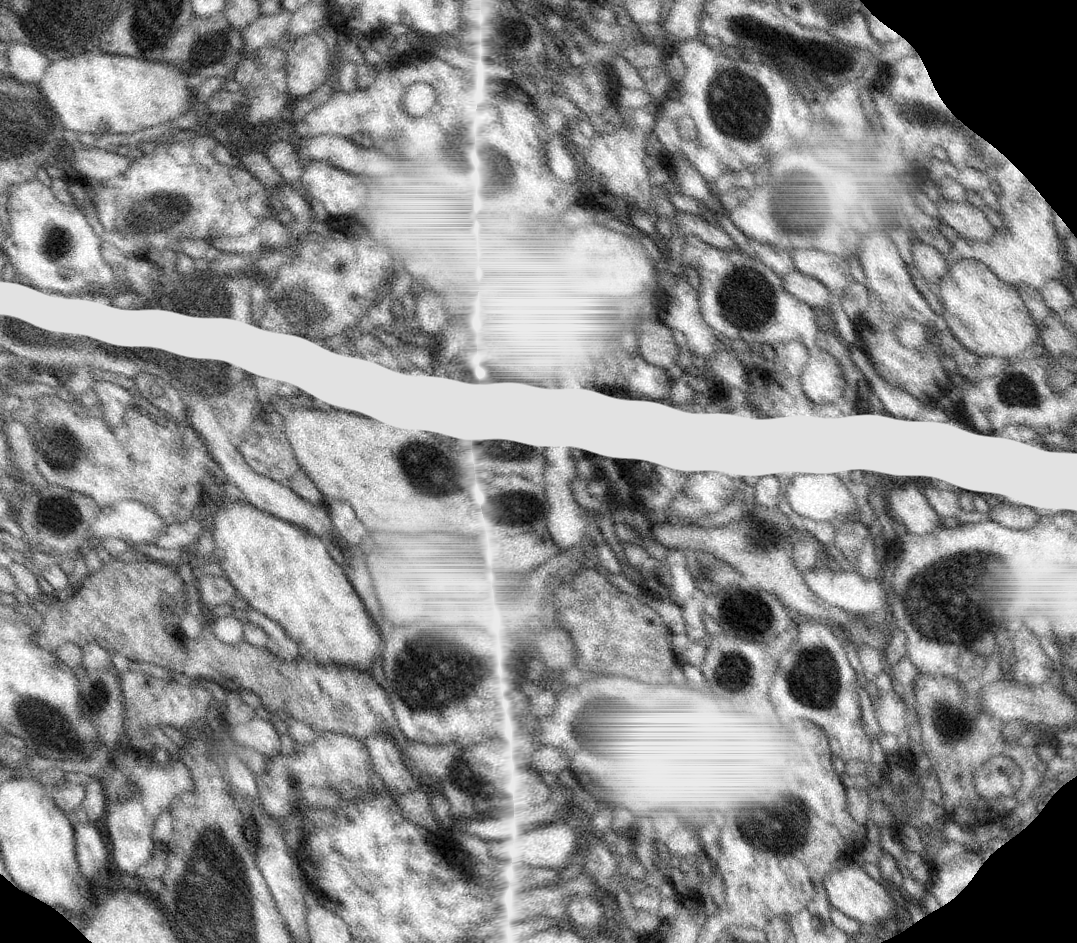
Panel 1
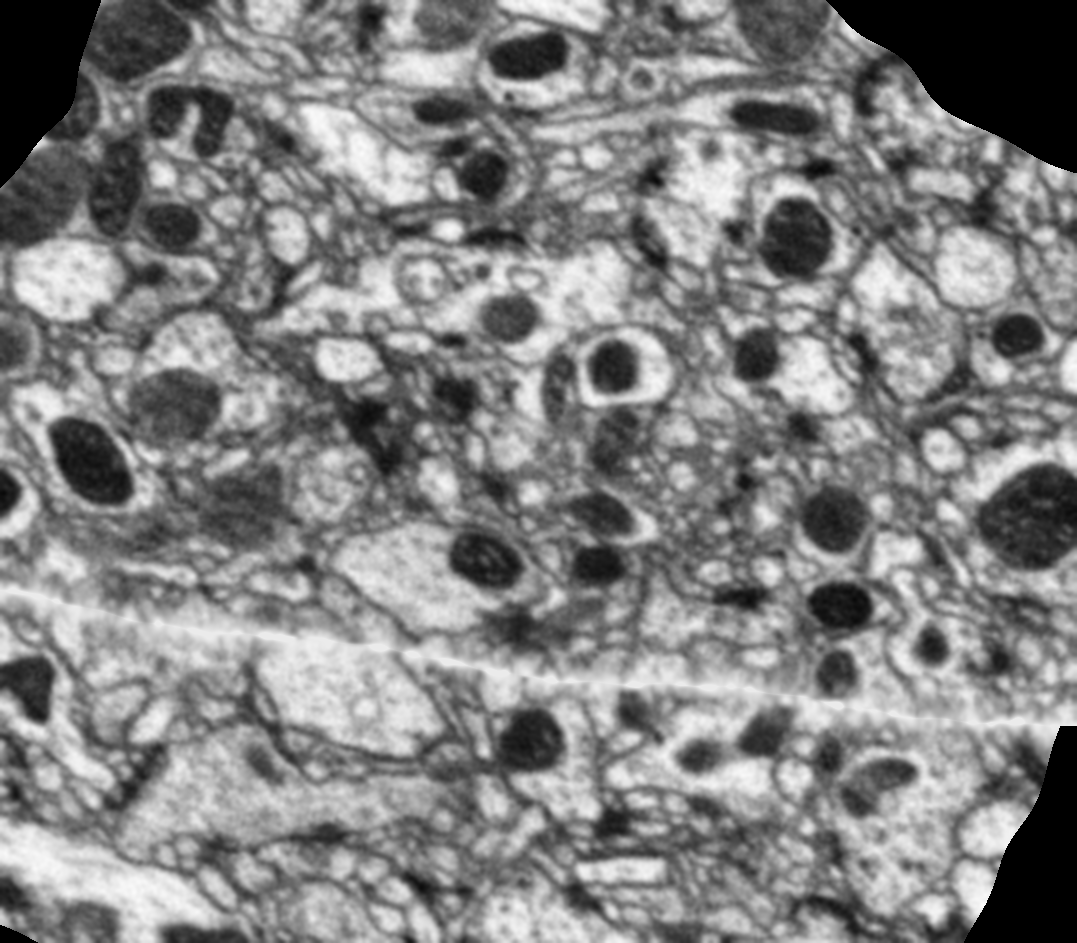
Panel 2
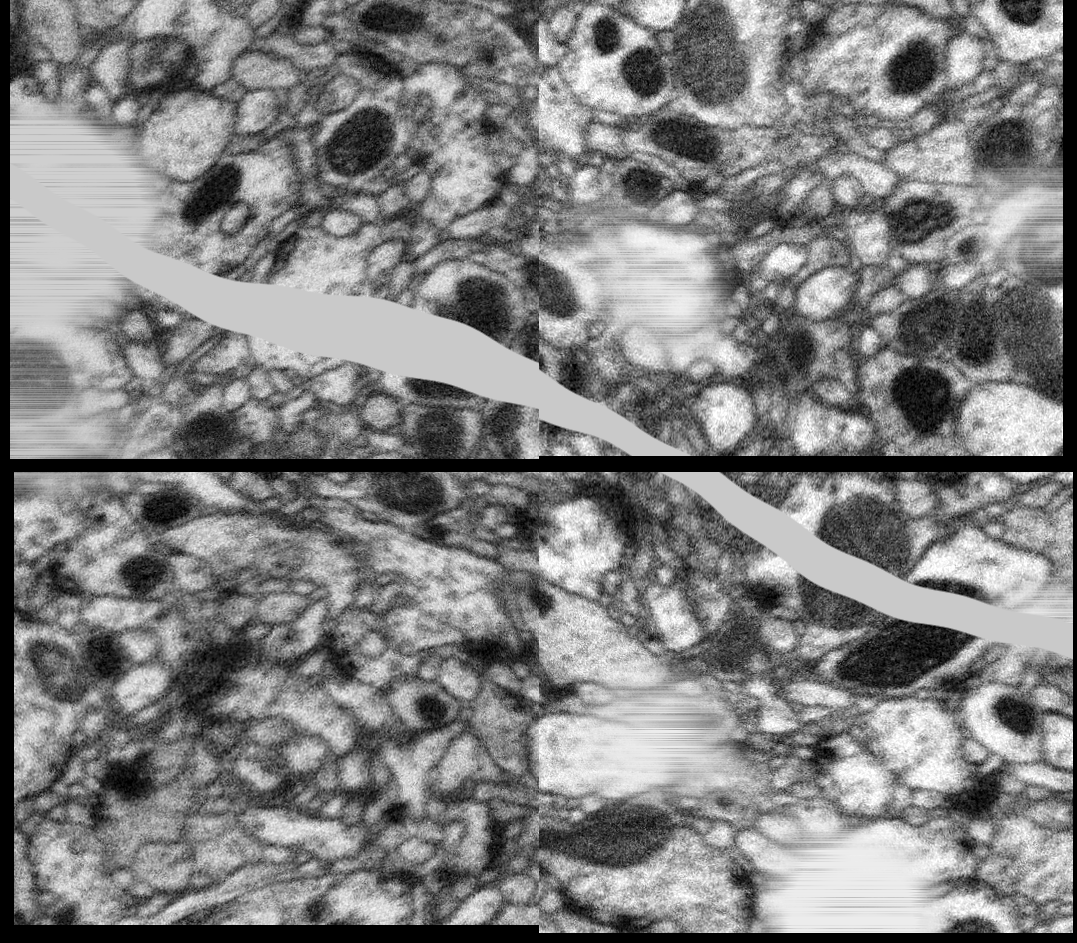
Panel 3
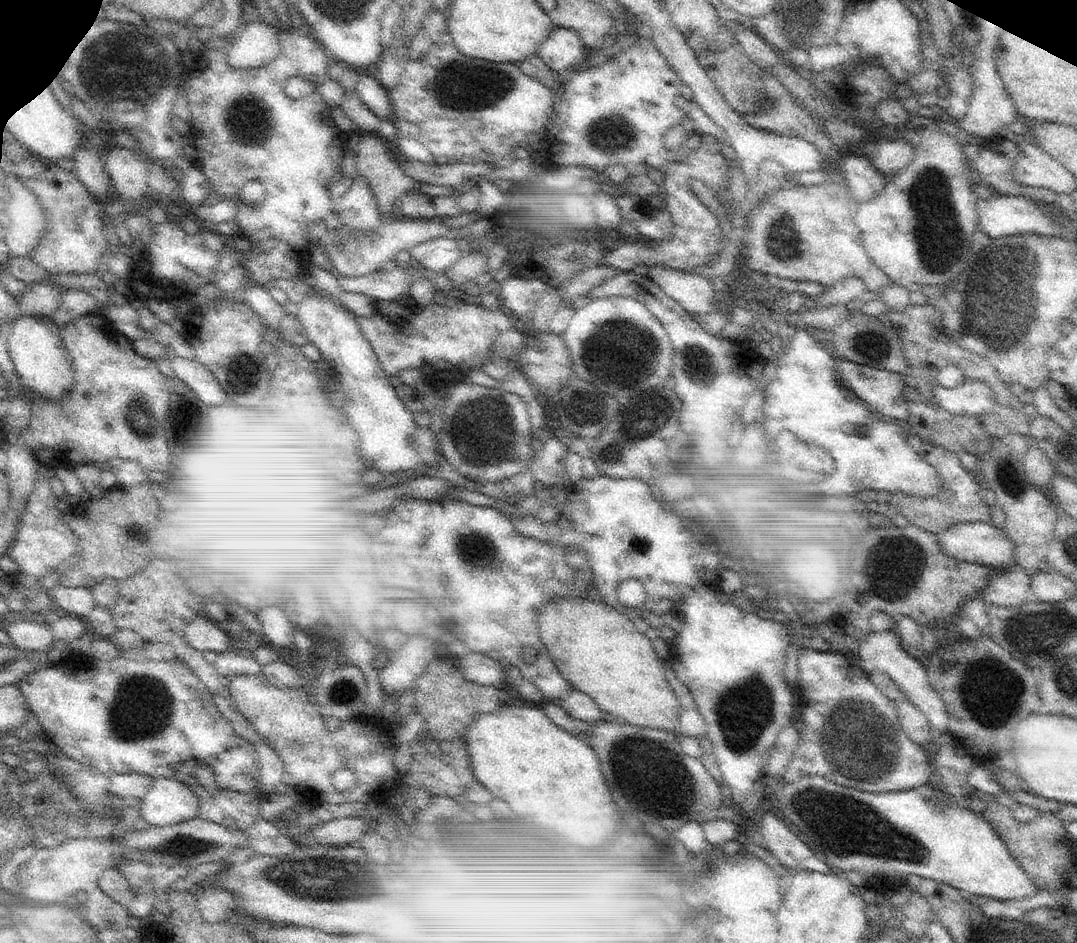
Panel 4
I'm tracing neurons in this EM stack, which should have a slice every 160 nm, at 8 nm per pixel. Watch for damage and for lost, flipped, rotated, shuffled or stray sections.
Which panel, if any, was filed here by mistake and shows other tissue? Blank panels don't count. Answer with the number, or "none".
none

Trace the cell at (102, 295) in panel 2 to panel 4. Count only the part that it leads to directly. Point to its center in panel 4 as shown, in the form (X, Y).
(1059, 759)

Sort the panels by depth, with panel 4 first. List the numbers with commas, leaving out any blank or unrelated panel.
4, 3, 2, 1

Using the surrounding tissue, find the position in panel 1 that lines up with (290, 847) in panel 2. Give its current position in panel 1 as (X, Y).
(187, 686)

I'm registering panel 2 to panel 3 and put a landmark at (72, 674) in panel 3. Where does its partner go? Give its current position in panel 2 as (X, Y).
(849, 781)

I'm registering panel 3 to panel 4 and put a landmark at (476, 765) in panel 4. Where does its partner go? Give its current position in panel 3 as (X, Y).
(544, 778)

